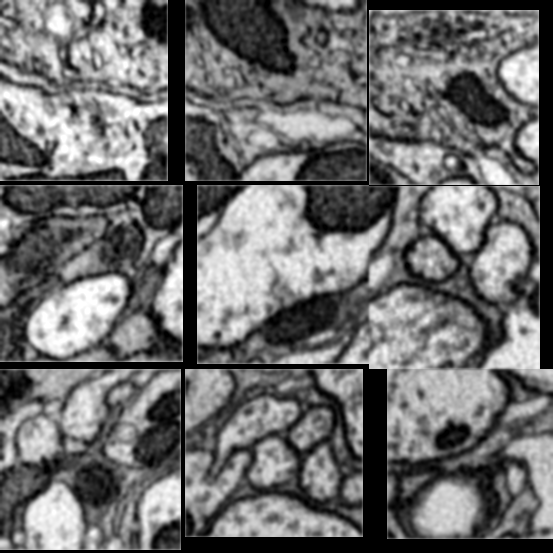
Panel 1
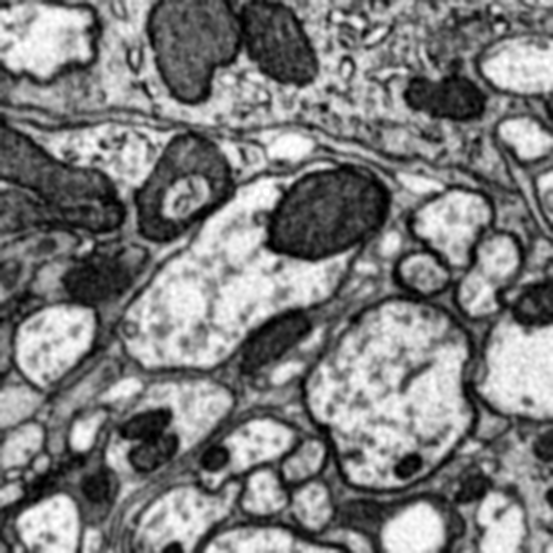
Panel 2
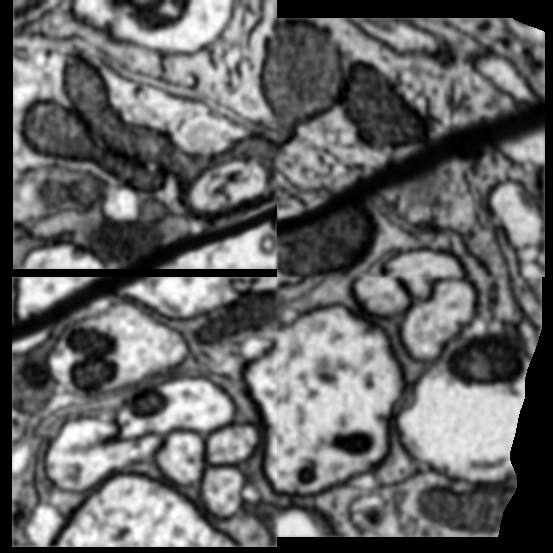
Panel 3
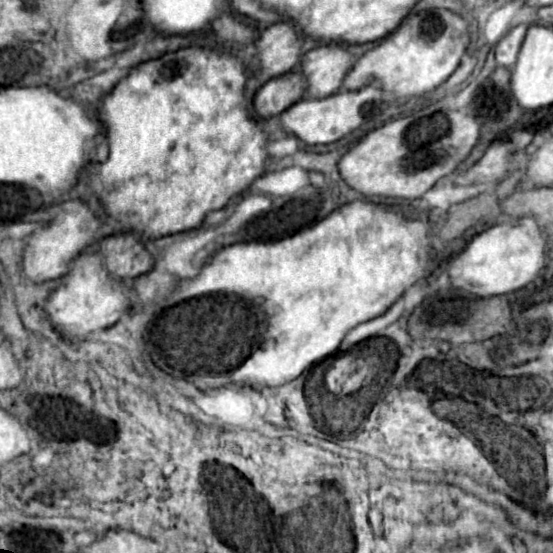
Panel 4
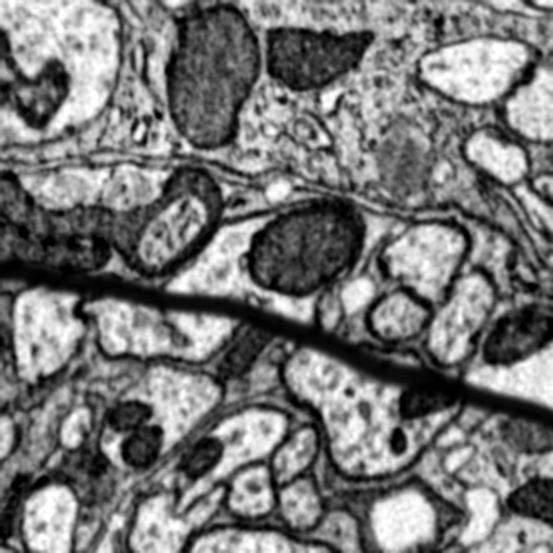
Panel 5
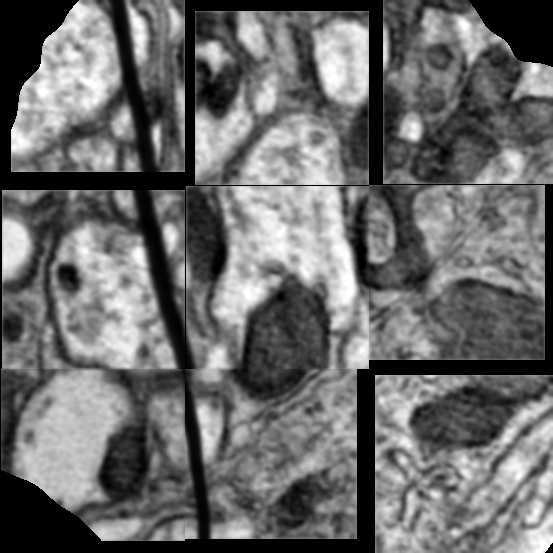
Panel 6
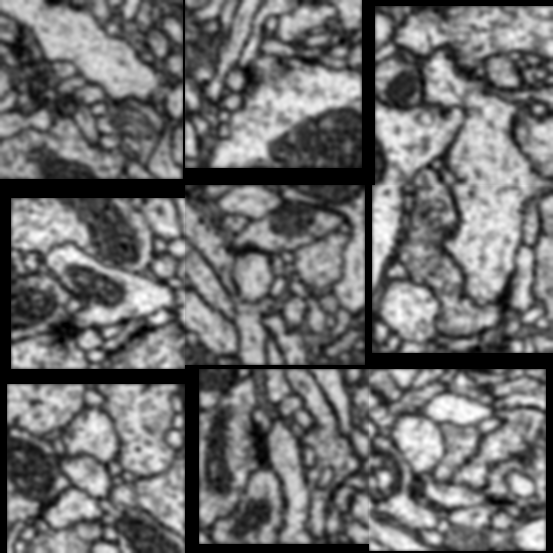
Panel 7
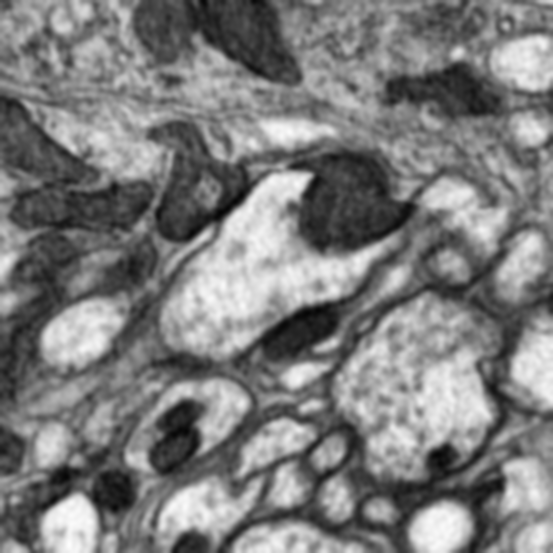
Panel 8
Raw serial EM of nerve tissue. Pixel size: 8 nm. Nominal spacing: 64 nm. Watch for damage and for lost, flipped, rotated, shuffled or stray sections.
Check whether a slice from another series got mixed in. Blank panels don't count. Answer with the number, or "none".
7

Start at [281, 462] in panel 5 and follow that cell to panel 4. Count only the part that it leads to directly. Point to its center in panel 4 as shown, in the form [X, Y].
[273, 98]

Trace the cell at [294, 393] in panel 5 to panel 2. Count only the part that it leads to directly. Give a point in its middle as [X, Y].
[392, 395]

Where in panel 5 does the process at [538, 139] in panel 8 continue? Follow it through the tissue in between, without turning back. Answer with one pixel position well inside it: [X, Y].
[487, 150]

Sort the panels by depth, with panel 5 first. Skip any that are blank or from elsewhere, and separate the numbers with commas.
5, 3, 6, 2, 4, 8, 1

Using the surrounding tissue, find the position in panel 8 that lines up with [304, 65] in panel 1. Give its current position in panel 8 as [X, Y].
[291, 66]

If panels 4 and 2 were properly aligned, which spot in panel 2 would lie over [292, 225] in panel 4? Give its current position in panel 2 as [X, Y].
[271, 330]

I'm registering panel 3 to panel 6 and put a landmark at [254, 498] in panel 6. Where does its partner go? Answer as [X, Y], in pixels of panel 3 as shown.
[479, 196]

